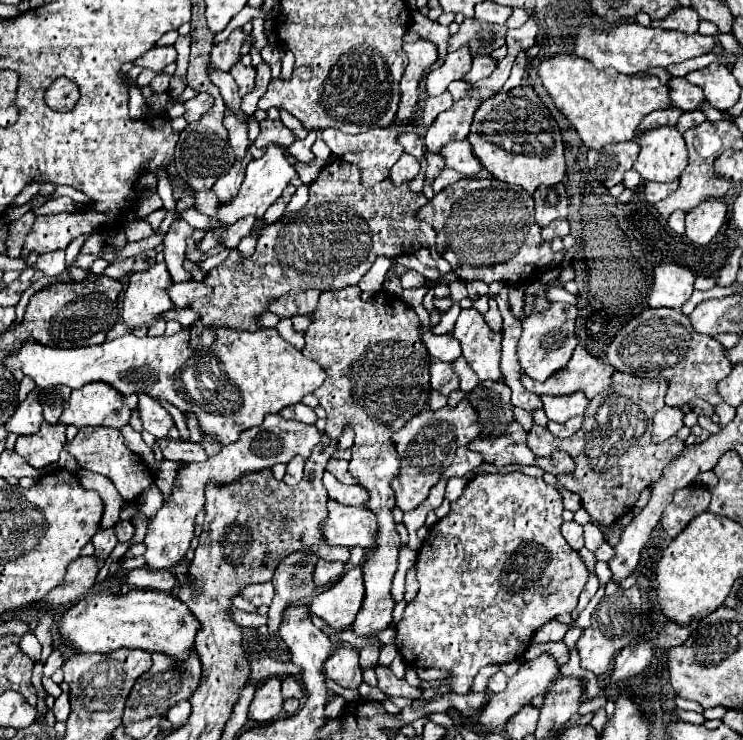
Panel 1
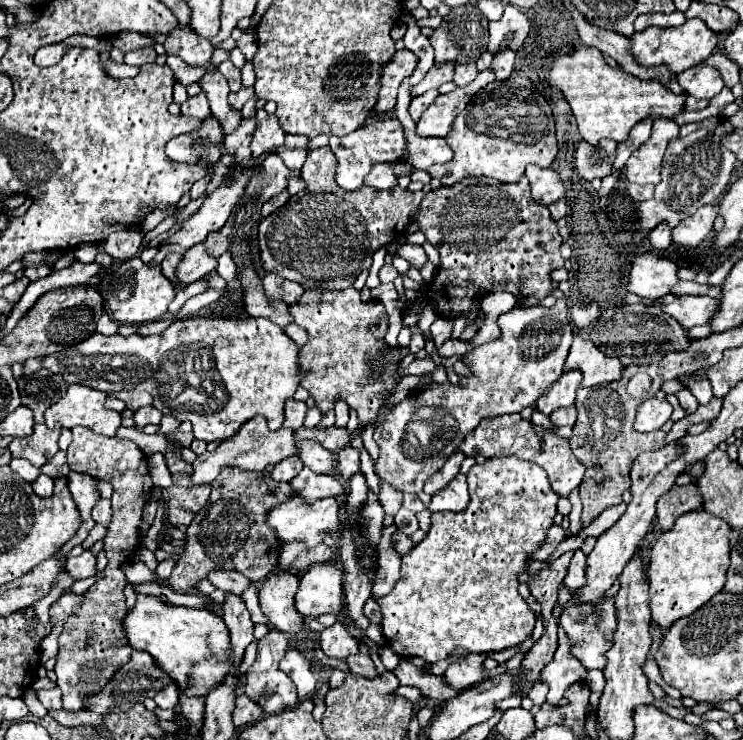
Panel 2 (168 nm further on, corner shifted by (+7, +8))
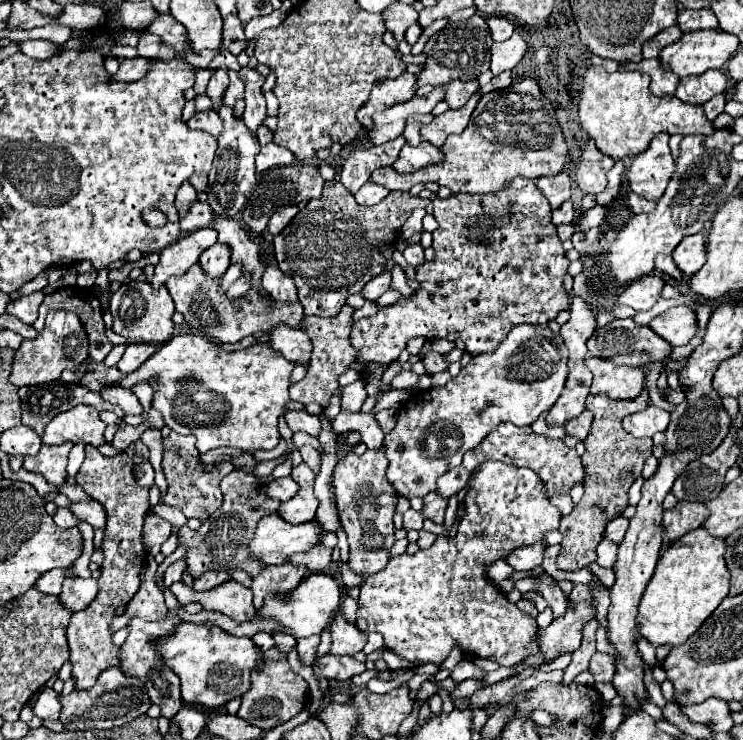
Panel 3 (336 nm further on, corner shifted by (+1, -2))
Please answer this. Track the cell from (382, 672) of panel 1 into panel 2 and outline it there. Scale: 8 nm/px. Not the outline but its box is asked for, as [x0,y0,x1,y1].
[346,653,378,677]

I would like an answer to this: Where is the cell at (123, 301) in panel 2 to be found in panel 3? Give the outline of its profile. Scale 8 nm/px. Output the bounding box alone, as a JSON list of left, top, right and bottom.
[110,281,174,345]

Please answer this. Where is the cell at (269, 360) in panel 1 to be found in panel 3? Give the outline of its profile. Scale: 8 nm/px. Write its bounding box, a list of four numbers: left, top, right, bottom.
[80,333,294,453]

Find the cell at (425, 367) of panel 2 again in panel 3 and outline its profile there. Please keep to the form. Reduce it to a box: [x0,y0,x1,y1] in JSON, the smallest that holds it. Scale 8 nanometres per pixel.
[390,371,418,389]

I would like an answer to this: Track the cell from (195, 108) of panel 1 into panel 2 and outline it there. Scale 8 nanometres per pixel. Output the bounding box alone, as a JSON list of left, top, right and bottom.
[182,91,210,119]

